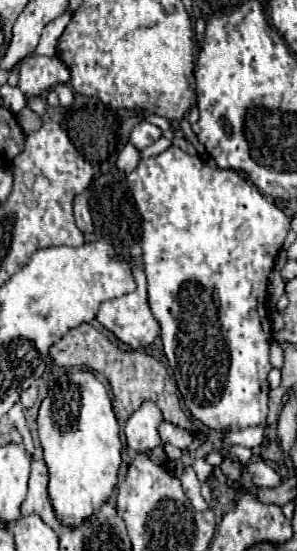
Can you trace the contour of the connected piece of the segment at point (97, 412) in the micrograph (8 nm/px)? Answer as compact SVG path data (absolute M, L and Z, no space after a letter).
M75 367L63 373L41 401L37 431L45 453L45 463L49 467L49 497L53 509L65 525L77 527L83 519L97 511L103 501L109 499L121 465L119 423L115 419L107 387L85 367Z

